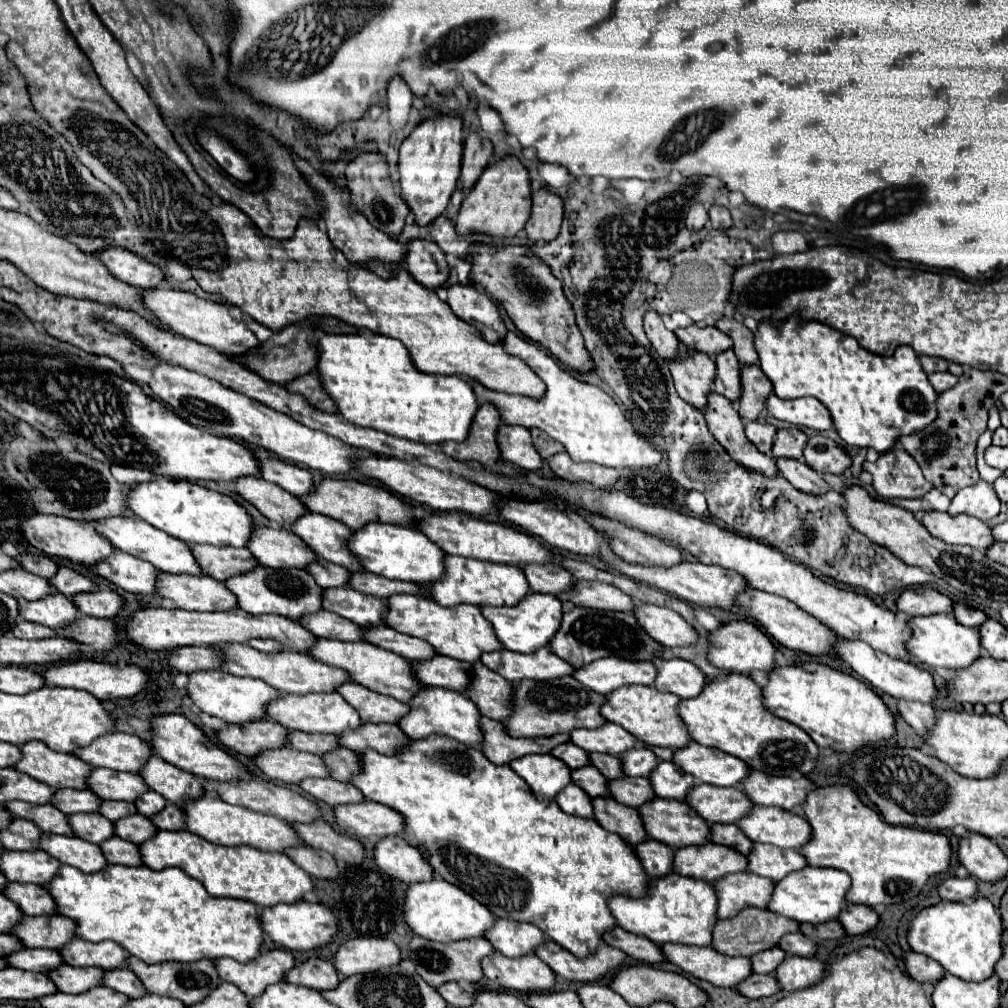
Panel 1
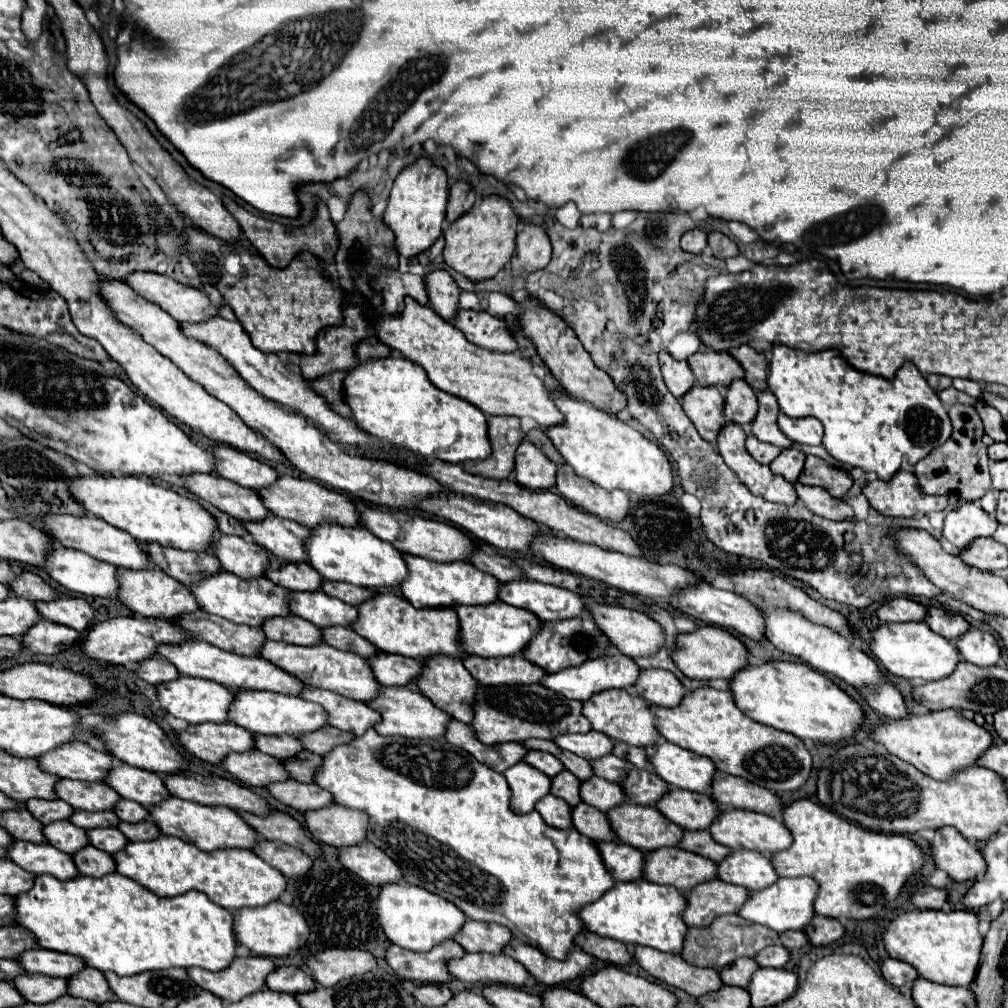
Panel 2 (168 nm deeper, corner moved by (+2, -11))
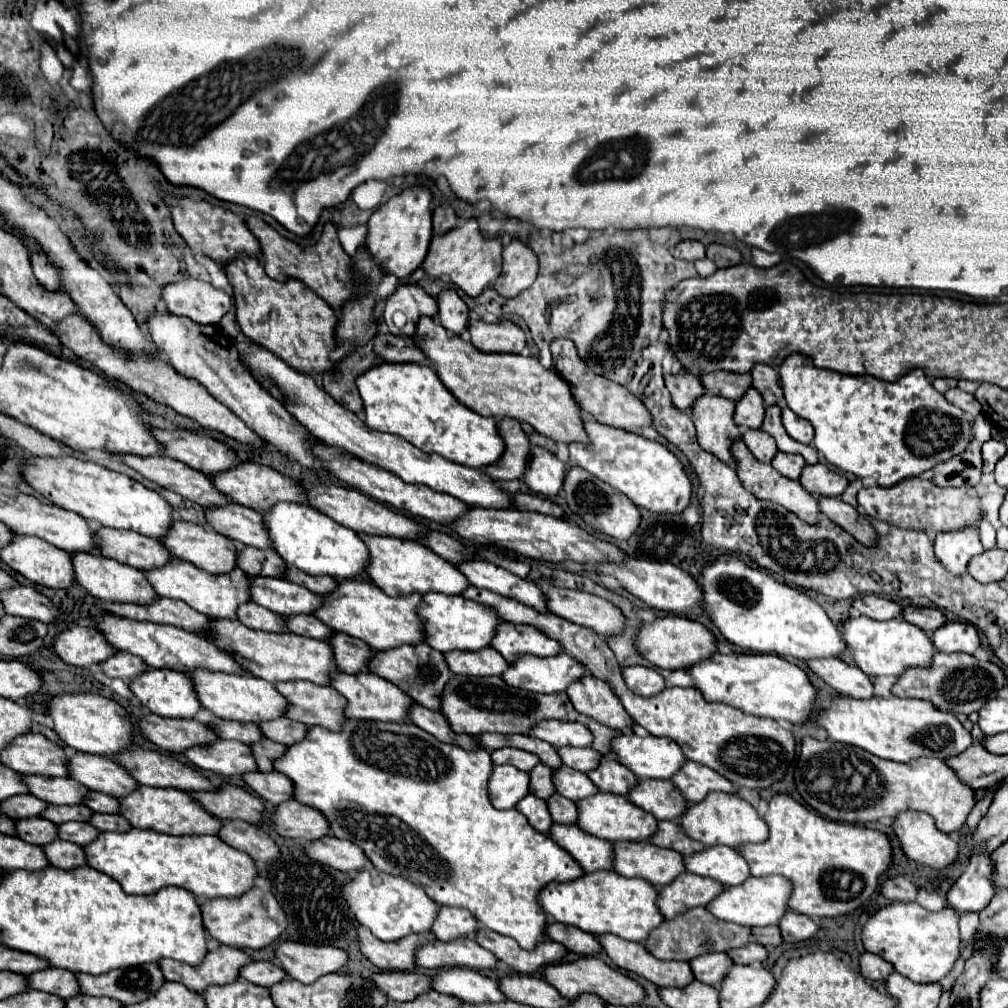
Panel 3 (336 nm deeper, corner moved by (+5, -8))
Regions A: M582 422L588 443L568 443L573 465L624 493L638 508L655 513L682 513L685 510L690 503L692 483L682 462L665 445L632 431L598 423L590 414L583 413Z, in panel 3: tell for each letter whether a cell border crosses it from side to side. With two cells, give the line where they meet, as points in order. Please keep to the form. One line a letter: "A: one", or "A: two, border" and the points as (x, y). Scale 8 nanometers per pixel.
A: one

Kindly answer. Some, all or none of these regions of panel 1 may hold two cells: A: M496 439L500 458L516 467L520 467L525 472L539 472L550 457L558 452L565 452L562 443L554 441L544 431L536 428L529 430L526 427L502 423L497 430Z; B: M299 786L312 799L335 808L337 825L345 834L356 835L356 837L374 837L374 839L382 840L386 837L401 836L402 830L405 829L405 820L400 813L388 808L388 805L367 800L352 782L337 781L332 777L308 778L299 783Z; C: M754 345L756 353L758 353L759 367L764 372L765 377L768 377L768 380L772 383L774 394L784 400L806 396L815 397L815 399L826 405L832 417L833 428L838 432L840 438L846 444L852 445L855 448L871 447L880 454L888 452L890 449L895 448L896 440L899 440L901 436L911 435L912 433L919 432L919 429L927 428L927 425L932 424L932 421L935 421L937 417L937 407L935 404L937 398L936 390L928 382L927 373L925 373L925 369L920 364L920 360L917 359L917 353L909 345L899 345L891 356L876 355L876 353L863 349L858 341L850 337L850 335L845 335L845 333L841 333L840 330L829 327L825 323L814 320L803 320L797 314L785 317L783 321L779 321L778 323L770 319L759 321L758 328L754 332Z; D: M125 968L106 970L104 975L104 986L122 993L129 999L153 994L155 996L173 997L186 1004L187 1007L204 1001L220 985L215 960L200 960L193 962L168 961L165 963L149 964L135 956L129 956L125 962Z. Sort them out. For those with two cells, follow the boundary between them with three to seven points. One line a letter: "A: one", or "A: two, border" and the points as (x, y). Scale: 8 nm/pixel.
A: two, border (529, 430), (533, 447), (545, 462)
B: two, border (366, 800), (337, 804), (334, 807)
C: one
D: two, border (125, 967), (139, 979), (149, 993)

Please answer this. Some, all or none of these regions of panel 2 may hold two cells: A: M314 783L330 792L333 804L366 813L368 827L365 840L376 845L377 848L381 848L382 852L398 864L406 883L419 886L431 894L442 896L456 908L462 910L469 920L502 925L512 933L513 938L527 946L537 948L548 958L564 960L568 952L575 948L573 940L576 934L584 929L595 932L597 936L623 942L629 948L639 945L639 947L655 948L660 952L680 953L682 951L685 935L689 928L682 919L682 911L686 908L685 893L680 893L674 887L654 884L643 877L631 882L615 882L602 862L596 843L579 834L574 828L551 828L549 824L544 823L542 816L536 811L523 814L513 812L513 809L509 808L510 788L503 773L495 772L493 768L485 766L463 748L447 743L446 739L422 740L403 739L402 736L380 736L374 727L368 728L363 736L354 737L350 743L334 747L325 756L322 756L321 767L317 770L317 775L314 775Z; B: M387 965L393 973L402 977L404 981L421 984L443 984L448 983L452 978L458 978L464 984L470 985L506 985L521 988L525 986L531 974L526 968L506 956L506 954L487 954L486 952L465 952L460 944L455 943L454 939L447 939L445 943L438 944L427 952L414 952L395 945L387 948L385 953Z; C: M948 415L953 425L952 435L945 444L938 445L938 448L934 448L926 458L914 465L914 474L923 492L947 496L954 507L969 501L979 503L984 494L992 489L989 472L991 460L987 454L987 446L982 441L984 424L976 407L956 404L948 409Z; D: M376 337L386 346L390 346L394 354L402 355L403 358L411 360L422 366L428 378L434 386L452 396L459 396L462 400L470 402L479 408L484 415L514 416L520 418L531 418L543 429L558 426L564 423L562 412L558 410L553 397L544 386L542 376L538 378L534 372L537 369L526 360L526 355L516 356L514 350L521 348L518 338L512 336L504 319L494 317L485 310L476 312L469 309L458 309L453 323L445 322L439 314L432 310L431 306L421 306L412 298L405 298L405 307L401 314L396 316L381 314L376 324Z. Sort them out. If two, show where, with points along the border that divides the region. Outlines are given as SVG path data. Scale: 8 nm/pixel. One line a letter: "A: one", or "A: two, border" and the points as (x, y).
A: two, border (615, 883), (577, 912), (576, 915), (584, 928)
B: two, border (465, 952), (459, 957), (451, 958), (446, 963), (446, 968), (453, 977)
C: one
D: two, border (452, 324), (469, 341), (481, 347), (492, 351), (512, 353)

